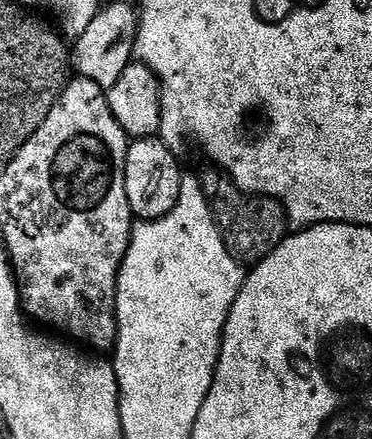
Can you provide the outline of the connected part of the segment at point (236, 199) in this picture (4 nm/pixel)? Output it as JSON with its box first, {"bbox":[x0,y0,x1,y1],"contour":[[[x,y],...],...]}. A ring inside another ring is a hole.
{"bbox":[210,180,290,263],"contour":[[[231,180],[211,190],[210,204],[216,215],[231,250],[244,263],[255,263],[264,260],[278,248],[290,233],[290,222],[285,212],[285,205],[273,197],[261,197],[255,193],[246,193]]]}

